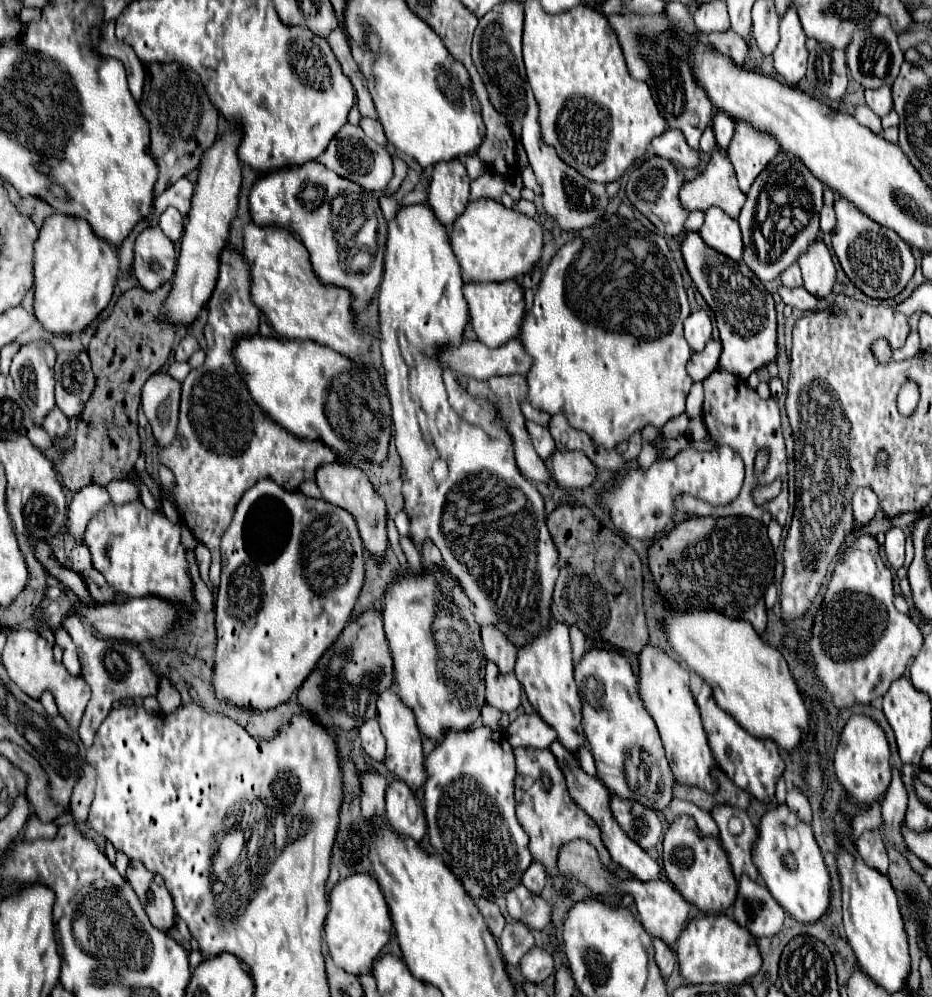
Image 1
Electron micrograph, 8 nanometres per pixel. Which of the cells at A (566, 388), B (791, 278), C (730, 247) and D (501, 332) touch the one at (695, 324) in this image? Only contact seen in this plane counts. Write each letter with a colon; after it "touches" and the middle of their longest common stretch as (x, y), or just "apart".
A: touches (683, 332)
B: apart
C: apart
D: apart

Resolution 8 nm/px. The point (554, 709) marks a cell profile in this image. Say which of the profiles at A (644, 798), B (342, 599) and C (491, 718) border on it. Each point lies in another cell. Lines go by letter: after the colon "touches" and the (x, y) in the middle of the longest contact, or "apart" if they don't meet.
A: touches (580, 703)
B: apart
C: apart

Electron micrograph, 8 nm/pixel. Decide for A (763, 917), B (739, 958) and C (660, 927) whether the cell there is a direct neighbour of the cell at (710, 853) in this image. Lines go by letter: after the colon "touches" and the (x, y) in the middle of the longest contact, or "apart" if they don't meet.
A: touches (736, 895)
B: touches (714, 913)
C: touches (677, 890)

